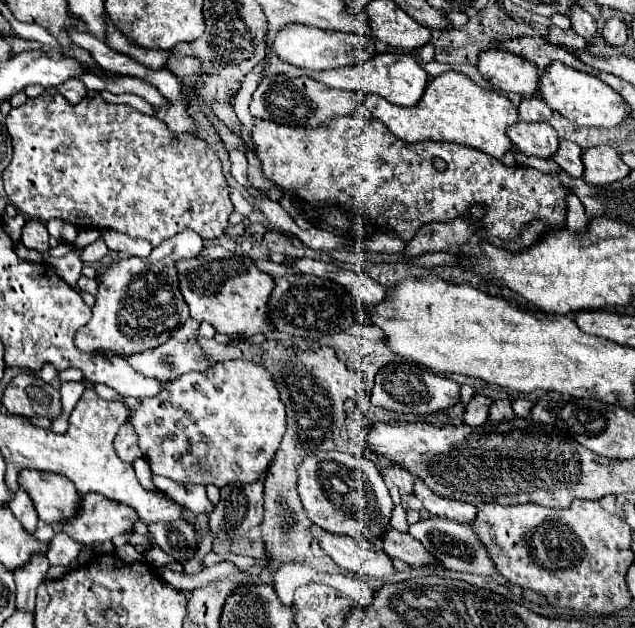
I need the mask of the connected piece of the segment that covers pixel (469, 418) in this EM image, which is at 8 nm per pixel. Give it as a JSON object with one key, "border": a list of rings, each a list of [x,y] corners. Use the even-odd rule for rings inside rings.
{"border":[[[476,393],[474,399],[468,403],[466,407],[466,413],[464,413],[464,421],[472,427],[478,427],[478,425],[484,425],[484,421],[488,419],[488,409],[492,405],[492,399],[486,397],[486,395],[480,395]]]}

